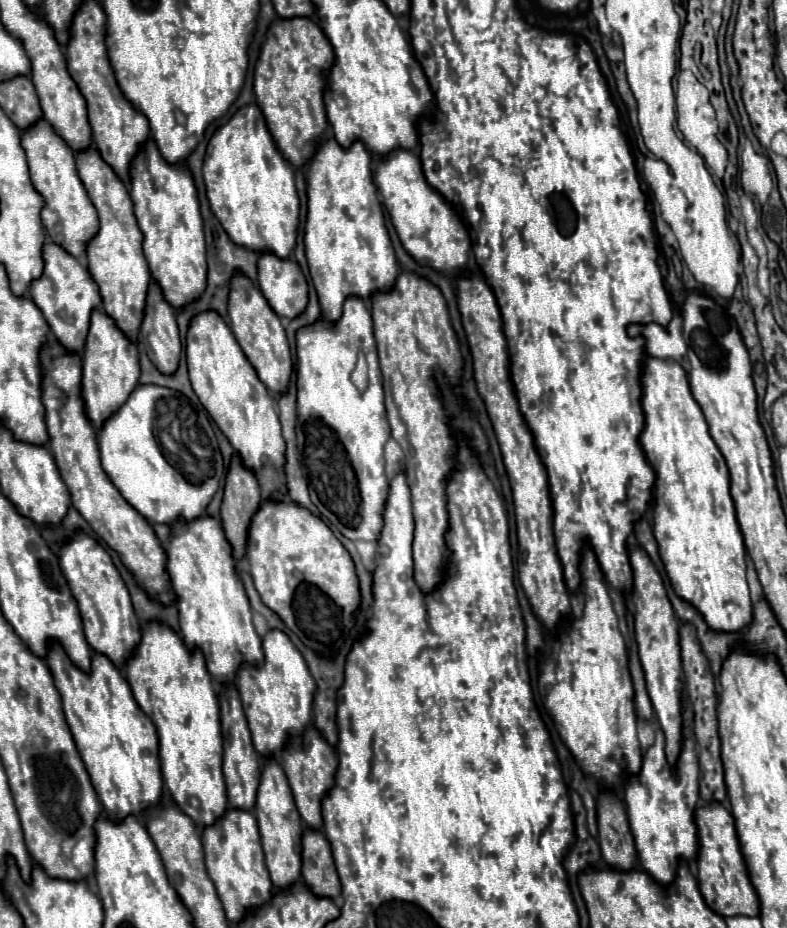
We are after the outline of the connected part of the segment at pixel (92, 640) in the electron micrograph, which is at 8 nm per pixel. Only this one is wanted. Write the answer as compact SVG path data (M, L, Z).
M77 534L67 546L63 546L59 554L59 564L79 604L85 638L89 646L95 652L107 656L117 668L123 668L125 662L133 656L135 648L139 646L141 624L135 616L127 586L121 580L121 574L117 572L117 568L113 566L111 556L97 540L85 534Z

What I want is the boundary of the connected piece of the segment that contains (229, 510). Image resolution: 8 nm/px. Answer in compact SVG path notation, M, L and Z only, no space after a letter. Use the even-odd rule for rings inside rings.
M233 456L233 464L231 470L227 474L227 484L225 484L225 496L223 496L223 504L221 504L221 524L223 524L223 532L227 542L233 548L233 558L241 560L247 556L247 534L249 534L249 524L255 516L255 512L261 508L261 488L259 482L255 478L255 474L251 470L247 470L237 456Z

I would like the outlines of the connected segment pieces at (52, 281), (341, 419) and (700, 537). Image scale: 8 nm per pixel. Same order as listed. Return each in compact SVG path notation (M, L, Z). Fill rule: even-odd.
M45 244L43 258L45 258L45 272L39 280L31 282L29 296L35 302L35 306L43 312L55 340L65 348L65 352L81 354L83 340L87 338L87 320L91 318L91 312L95 308L101 308L103 304L99 296L99 286L91 280L91 274L87 272L85 264L67 254L61 246Z
M351 296L345 300L343 316L335 324L319 320L313 326L305 326L297 332L297 440L303 470L309 482L311 502L317 506L321 516L349 540L375 542L383 530L383 508L389 492L383 446L391 438L391 428L385 416L381 384L383 374L379 372L373 320L365 300ZM361 342L367 342L369 364L369 386L365 392L357 390L357 386L351 382L351 372L355 370L357 354L361 352Z
M647 356L643 362L645 428L639 436L657 472L653 532L659 554L681 600L691 600L715 632L741 632L753 622L743 534L729 494L729 470L693 398L687 372L673 360Z

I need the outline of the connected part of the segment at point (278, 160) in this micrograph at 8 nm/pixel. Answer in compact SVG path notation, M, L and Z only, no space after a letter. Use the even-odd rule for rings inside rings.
M259 106L241 108L213 134L207 146L203 178L211 210L235 244L259 254L275 252L281 260L291 256L297 244L299 196L293 168L277 150Z

